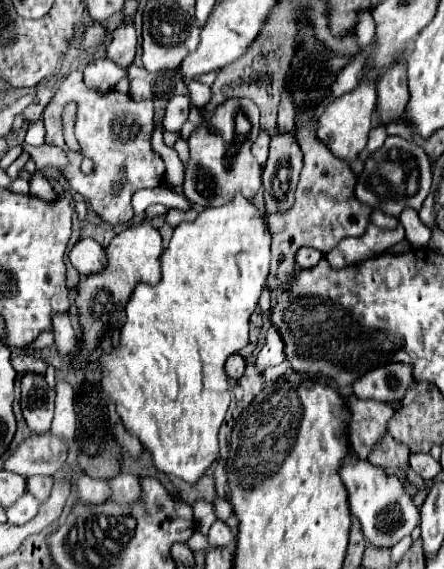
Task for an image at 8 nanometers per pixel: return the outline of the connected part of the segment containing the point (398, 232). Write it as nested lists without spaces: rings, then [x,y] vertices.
[[[375,225],[367,227],[367,231],[361,237],[351,237],[339,241],[339,245],[325,255],[329,267],[333,271],[339,271],[343,267],[351,267],[355,263],[363,263],[369,257],[381,255],[387,247],[399,243],[405,237],[404,228],[399,225],[391,231],[383,231]]]

